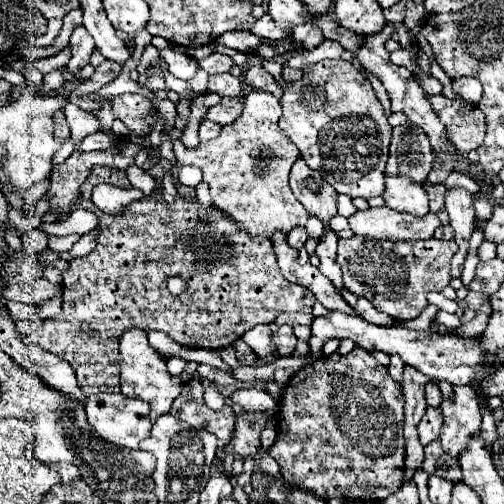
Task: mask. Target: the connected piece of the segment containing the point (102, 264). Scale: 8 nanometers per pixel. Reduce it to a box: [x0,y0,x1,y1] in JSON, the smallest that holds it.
[26,166,316,396]

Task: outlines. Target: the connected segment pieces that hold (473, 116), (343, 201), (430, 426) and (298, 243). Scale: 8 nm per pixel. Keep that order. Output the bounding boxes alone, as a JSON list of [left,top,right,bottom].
[[430,96,485,156],[338,194,356,218],[418,406,442,446],[288,226,308,248]]

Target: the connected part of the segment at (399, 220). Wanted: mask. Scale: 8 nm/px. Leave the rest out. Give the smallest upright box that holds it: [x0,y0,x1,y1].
[348,208,440,242]

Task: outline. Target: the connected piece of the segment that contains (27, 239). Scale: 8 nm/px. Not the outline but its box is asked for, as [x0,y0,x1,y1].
[22,230,48,254]

